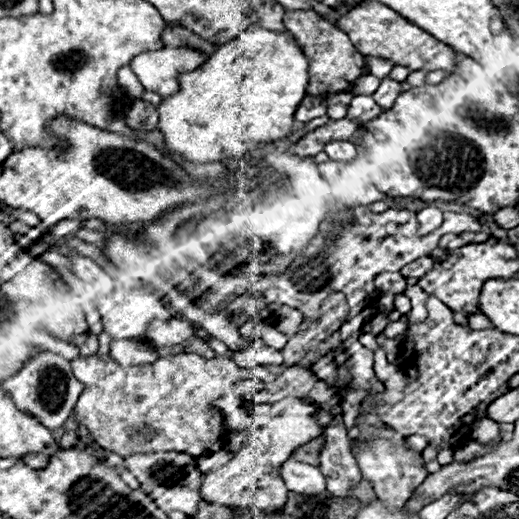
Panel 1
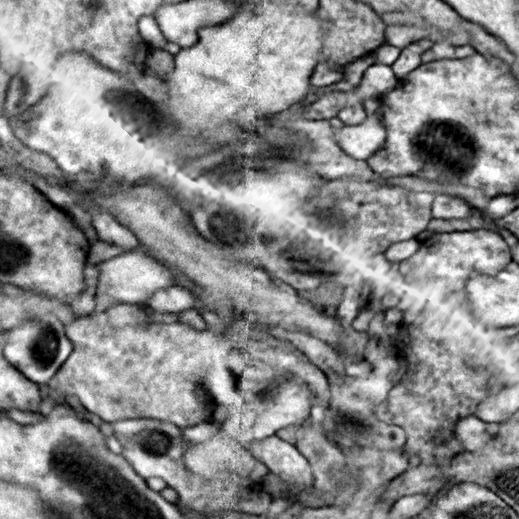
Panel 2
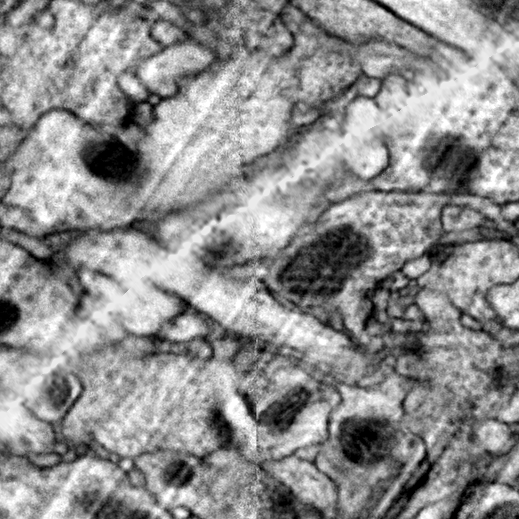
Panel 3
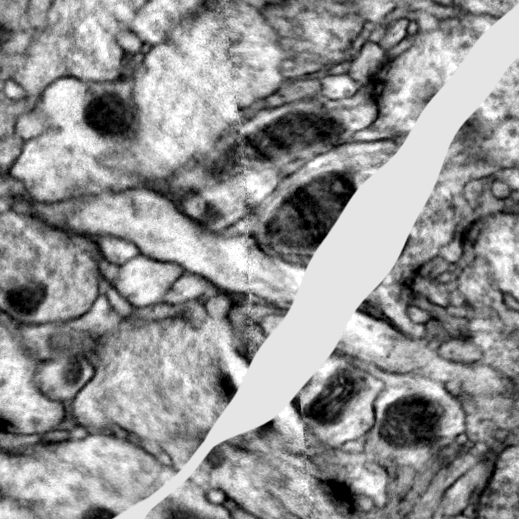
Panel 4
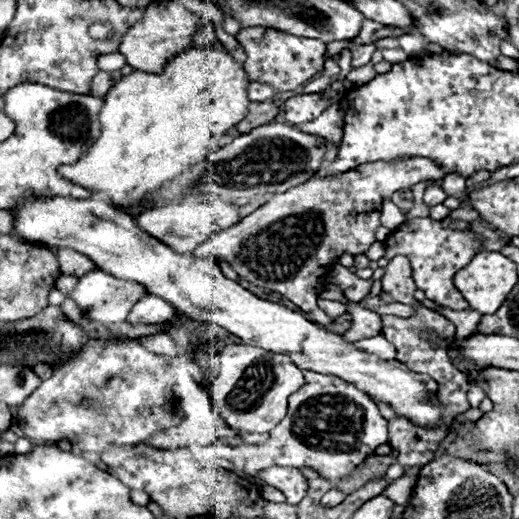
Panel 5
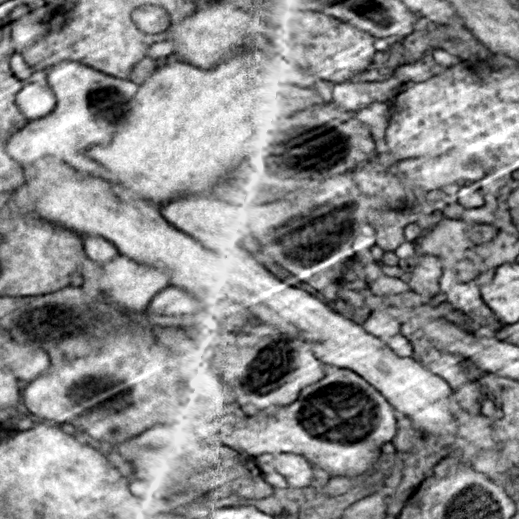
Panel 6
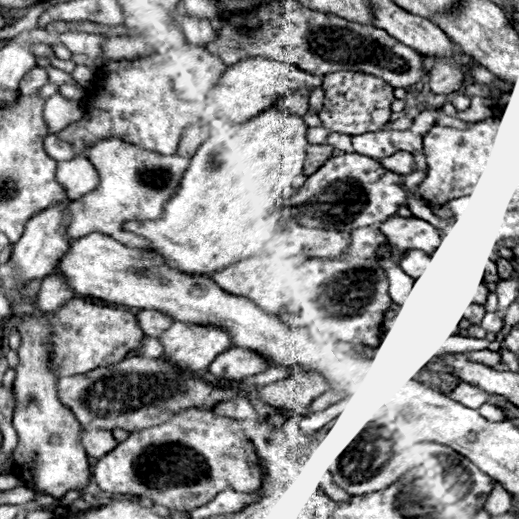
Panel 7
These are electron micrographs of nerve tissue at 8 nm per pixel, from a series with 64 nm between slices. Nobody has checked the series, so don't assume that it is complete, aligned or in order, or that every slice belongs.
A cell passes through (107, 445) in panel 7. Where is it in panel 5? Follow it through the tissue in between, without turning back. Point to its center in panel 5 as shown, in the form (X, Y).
(14, 385)

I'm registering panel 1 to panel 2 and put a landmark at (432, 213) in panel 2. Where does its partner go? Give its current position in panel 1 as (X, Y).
(442, 229)

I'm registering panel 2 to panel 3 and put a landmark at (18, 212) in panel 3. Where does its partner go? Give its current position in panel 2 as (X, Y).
(41, 157)

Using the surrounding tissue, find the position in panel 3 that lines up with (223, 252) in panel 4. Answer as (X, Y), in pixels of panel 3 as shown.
(230, 292)

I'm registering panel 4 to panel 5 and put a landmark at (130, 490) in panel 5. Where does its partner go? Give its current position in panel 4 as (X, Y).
(205, 489)

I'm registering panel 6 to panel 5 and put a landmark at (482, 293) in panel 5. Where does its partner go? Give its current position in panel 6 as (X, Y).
(505, 302)

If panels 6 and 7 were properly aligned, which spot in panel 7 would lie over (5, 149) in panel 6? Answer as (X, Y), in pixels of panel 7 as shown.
(47, 229)

